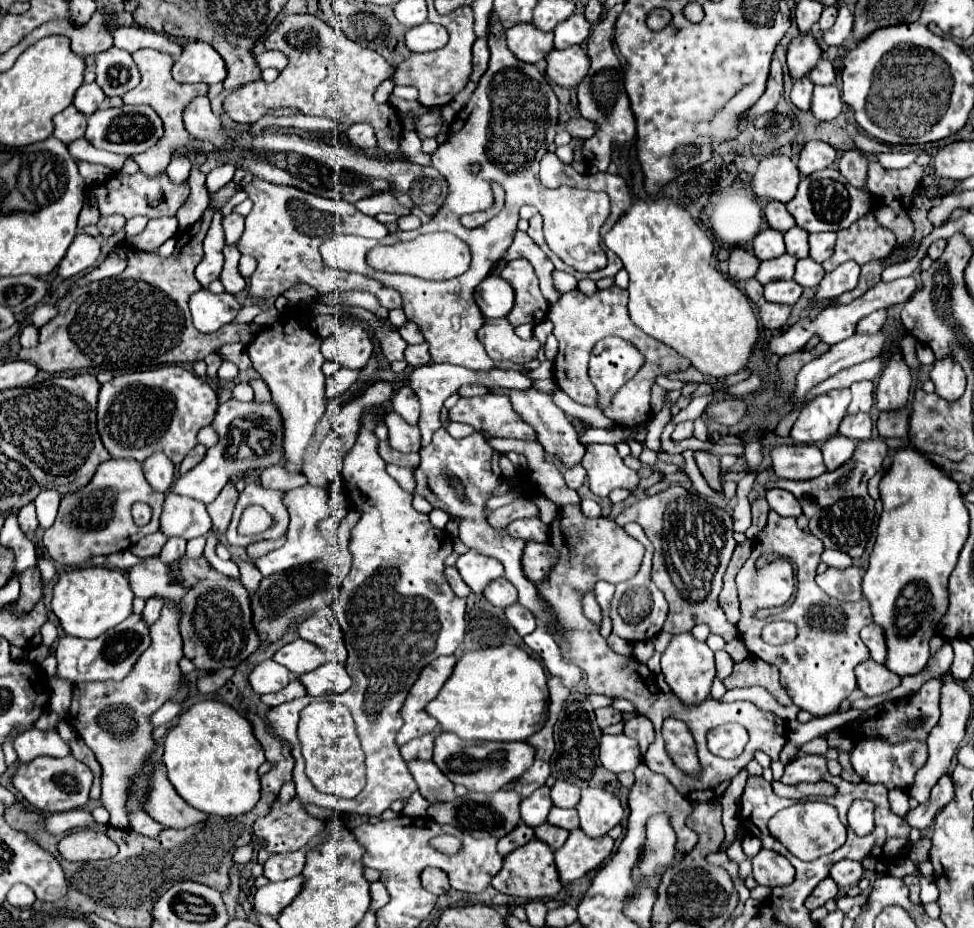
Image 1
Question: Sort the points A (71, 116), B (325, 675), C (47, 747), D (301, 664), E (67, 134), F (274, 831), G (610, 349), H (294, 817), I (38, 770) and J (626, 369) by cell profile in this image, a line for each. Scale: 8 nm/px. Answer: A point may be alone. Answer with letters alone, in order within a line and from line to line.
A E
B
C
D
F H
G J
I

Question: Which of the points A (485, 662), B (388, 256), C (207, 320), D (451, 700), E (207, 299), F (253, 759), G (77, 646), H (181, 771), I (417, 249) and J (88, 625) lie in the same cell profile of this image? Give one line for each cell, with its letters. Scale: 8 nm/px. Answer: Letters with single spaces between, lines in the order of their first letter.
A D
B I
C E
F H
G
J

